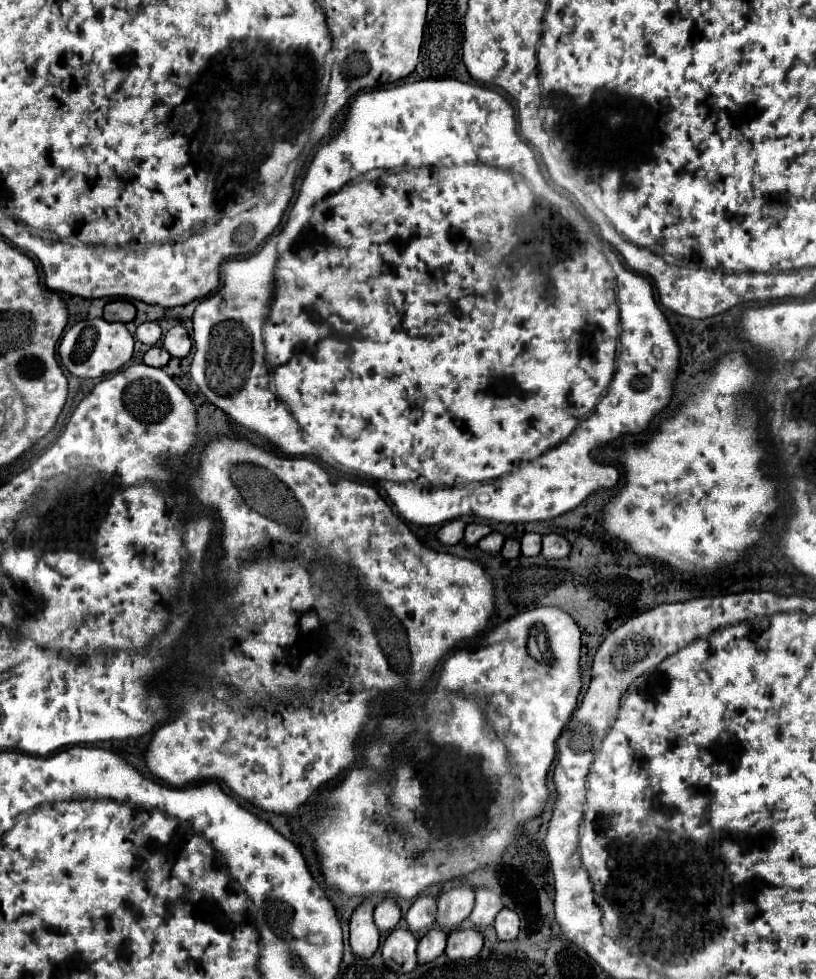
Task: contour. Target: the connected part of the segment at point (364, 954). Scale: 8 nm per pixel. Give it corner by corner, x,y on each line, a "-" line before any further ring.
364,900
350,916
350,946
360,958
370,958
380,944
380,930
374,924
374,904

